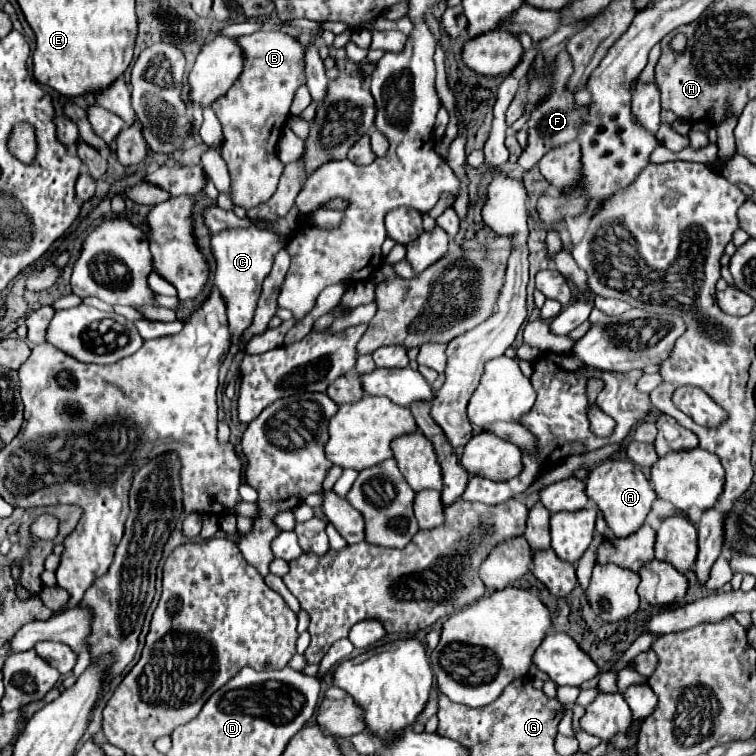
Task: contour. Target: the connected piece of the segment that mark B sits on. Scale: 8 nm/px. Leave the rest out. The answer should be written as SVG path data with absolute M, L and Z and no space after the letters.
M258 30L250 36L240 36L238 42L246 54L244 70L232 88L212 104L212 110L224 130L220 154L232 178L232 200L236 206L250 210L270 200L284 170L276 156L276 142L290 116L296 90L306 84L306 46L280 30Z

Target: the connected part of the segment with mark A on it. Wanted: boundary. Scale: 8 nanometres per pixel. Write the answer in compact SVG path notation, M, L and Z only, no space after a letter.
M604 460L602 464L594 466L586 480L586 494L604 514L608 528L618 538L630 536L634 530L638 530L638 526L644 524L644 518L648 516L656 498L656 492L652 484L646 480L644 472L630 460Z

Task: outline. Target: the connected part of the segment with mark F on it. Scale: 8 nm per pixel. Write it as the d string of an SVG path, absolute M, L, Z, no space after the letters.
M562 50L556 56L556 70L554 70L554 82L552 82L552 94L530 114L528 126L530 126L530 136L528 136L528 146L522 152L522 156L518 158L520 168L528 170L532 166L538 164L538 160L542 158L542 154L546 154L550 148L570 142L576 138L578 134L578 124L580 124L580 114L584 108L574 108L574 98L572 94L564 92L564 84L568 80L568 76L572 74L572 62L570 56L566 54L566 50Z

